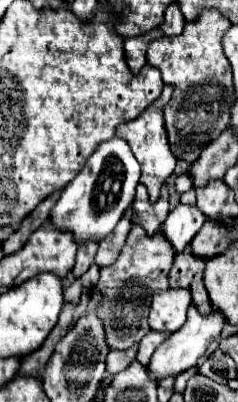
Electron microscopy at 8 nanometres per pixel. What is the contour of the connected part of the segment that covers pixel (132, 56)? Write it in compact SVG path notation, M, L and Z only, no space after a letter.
M133 36L125 40L125 58L127 58L127 66L131 68L131 72L137 74L141 66L147 62L145 52L147 52L145 36Z

